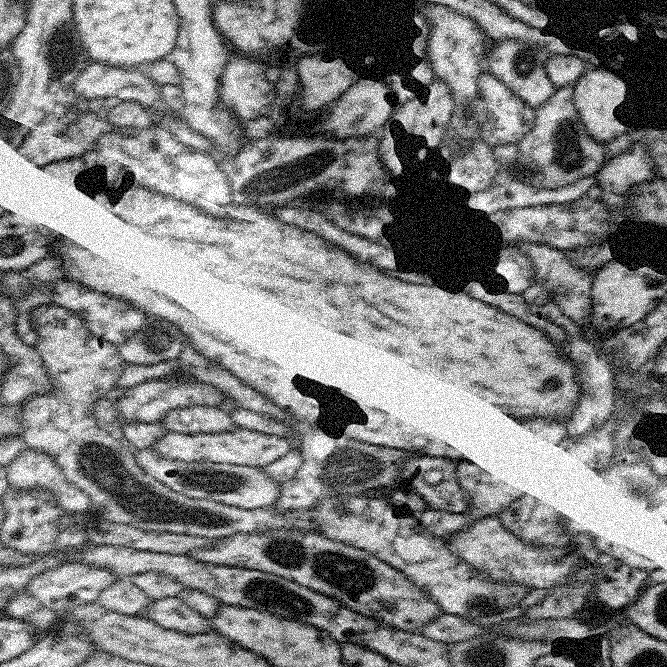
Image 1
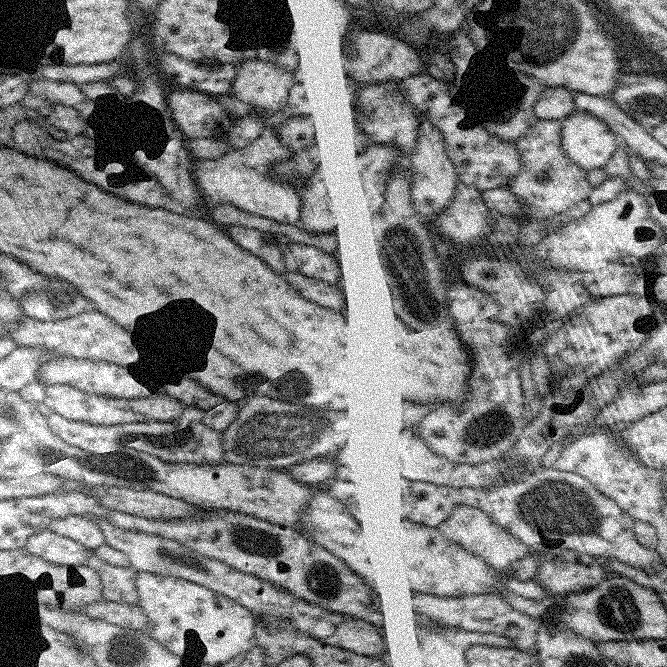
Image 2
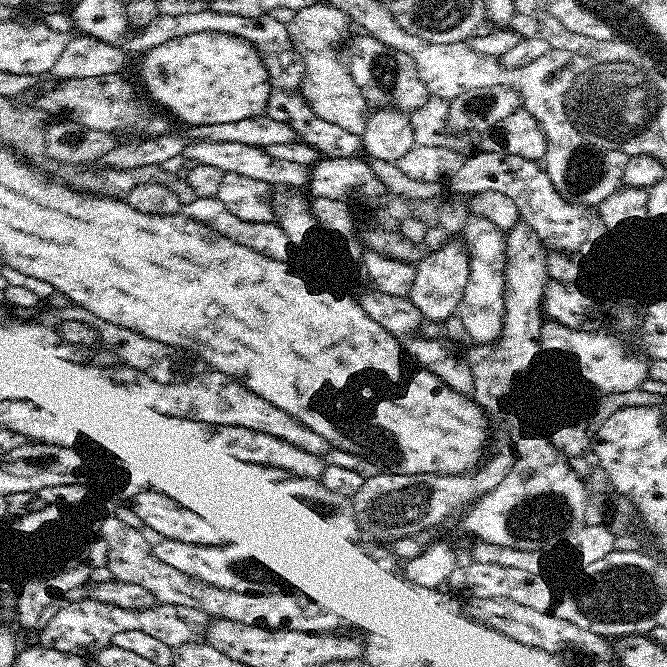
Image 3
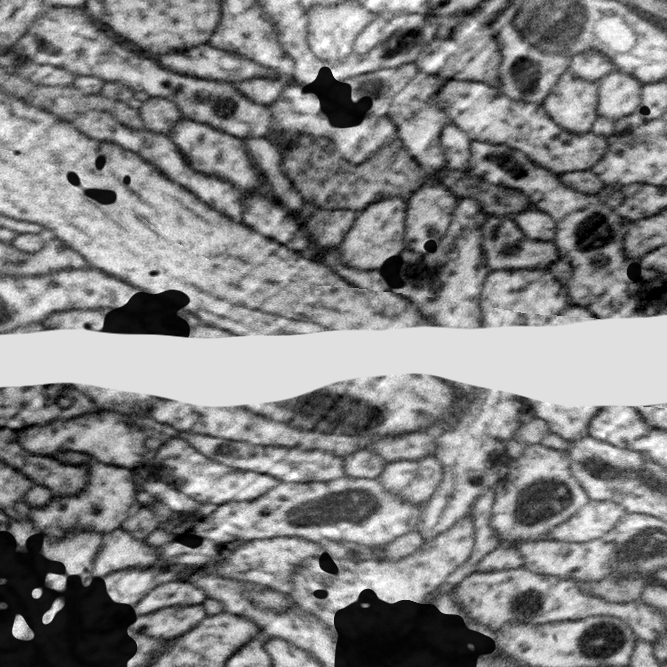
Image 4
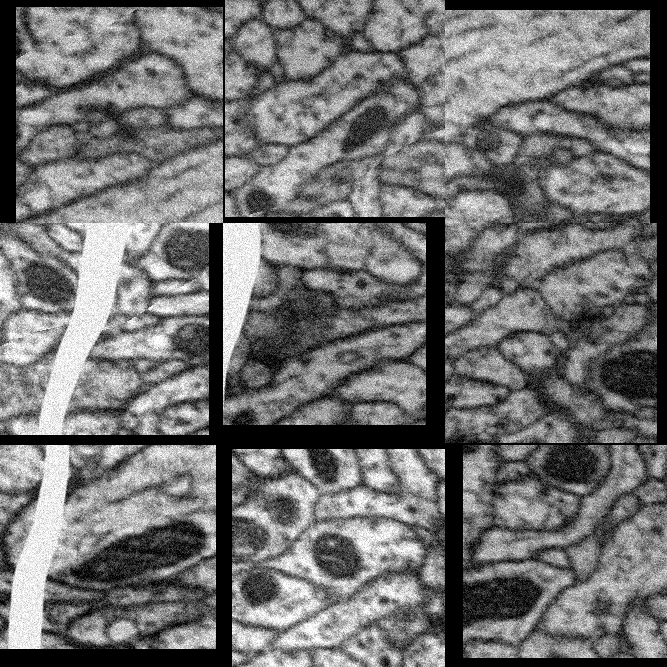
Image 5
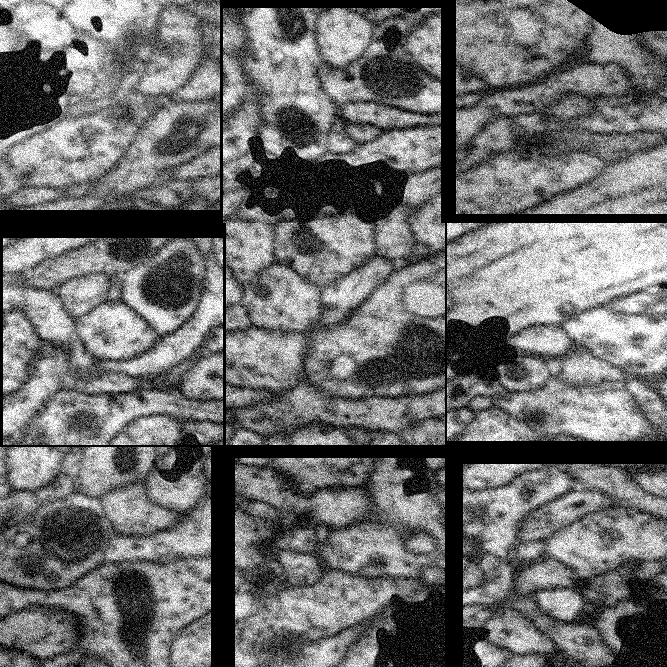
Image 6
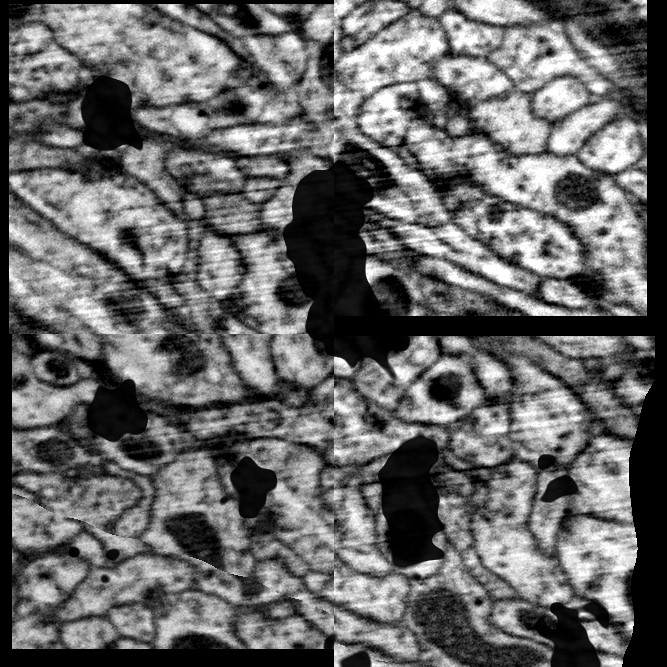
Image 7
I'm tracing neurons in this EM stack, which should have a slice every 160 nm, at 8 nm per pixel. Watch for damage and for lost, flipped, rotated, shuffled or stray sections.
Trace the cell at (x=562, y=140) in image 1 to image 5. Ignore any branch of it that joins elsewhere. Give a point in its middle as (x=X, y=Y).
(x=304, y=53)

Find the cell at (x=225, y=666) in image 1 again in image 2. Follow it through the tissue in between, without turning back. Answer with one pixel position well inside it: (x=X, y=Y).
(x=123, y=616)

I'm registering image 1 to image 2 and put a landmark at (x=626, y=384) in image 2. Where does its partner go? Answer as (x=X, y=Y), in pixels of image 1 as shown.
(x=656, y=333)

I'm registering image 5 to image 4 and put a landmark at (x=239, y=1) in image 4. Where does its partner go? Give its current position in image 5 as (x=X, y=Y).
(x=24, y=21)

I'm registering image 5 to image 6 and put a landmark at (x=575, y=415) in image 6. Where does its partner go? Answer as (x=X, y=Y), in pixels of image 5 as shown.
(x=546, y=184)

